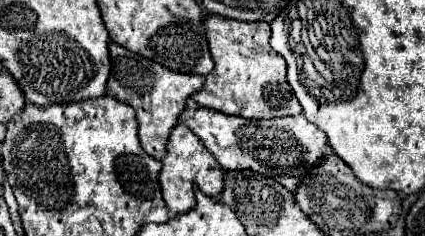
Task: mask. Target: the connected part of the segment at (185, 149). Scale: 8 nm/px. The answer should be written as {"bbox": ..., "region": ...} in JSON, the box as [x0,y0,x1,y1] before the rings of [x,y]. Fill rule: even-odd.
{"bbox":[159,123,225,215],"region":[[[179,123],[171,131],[167,155],[163,159],[163,169],[159,175],[163,199],[169,207],[169,213],[181,215],[181,213],[187,213],[189,209],[193,209],[193,203],[195,203],[193,185],[197,185],[201,189],[201,193],[205,193],[209,197],[219,197],[221,189],[225,187],[223,177],[225,177],[223,169],[221,169],[221,165],[217,165],[215,157],[205,149],[205,145],[201,145],[201,141],[197,141],[197,135],[193,131],[189,131],[183,123]]]}

